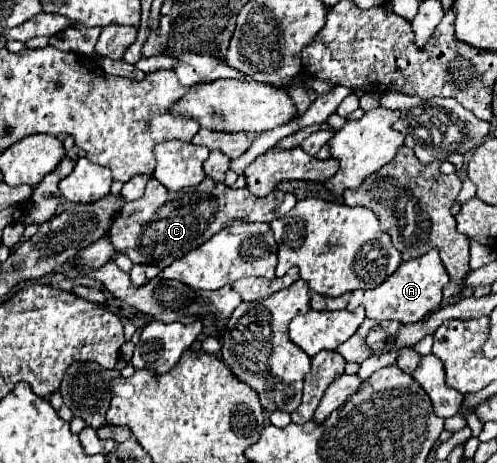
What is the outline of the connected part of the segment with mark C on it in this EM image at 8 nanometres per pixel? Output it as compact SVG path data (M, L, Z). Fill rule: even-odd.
M150 178L144 196L140 200L124 204L120 214L114 218L110 240L120 254L126 254L132 260L132 264L166 268L190 250L202 246L210 236L230 226L234 220L270 224L272 220L282 218L294 206L296 198L282 192L274 192L266 198L254 198L248 188L232 190L226 184L212 182L210 178L206 178L194 190L188 188L172 192L154 178Z

